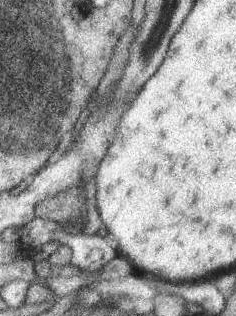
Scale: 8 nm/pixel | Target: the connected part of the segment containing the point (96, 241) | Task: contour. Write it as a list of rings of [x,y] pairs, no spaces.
[[[62,233],[61,244],[71,248],[71,265],[85,273],[96,275],[119,253],[112,242],[99,235]]]

